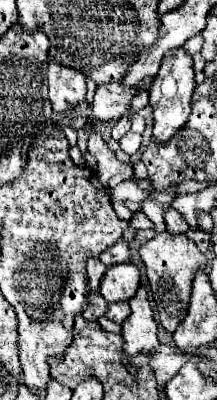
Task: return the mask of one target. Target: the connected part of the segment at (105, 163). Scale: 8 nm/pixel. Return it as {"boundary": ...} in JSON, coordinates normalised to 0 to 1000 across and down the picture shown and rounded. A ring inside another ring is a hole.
{"boundary":[[[433,333],[406,353],[406,378],[442,393],[452,413],[442,413],[442,433],[470,453],[479,468],[535,468],[544,458],[599,448],[608,433],[608,413],[571,413],[525,393],[525,378],[507,378],[488,368],[488,358],[470,353],[470,343],[452,333]]]}

